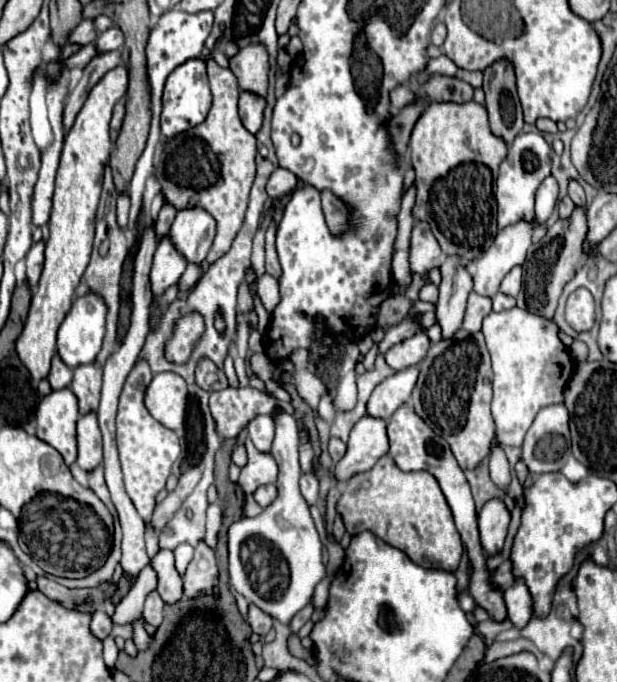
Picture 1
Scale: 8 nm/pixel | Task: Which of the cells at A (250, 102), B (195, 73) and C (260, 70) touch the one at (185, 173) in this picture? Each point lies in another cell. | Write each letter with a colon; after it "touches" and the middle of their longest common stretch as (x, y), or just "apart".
A: touches (239, 116)
B: touches (209, 108)
C: touches (235, 78)

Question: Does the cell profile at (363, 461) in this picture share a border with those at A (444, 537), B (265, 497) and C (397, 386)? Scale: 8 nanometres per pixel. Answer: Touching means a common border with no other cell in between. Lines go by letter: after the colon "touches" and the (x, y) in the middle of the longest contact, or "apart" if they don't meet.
A: touches (364, 471)
B: apart
C: touches (375, 417)

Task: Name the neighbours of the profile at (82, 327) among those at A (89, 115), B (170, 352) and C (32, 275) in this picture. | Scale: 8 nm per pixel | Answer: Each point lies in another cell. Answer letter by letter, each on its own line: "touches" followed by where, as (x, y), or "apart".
A: touches (59, 325)
B: apart
C: apart

